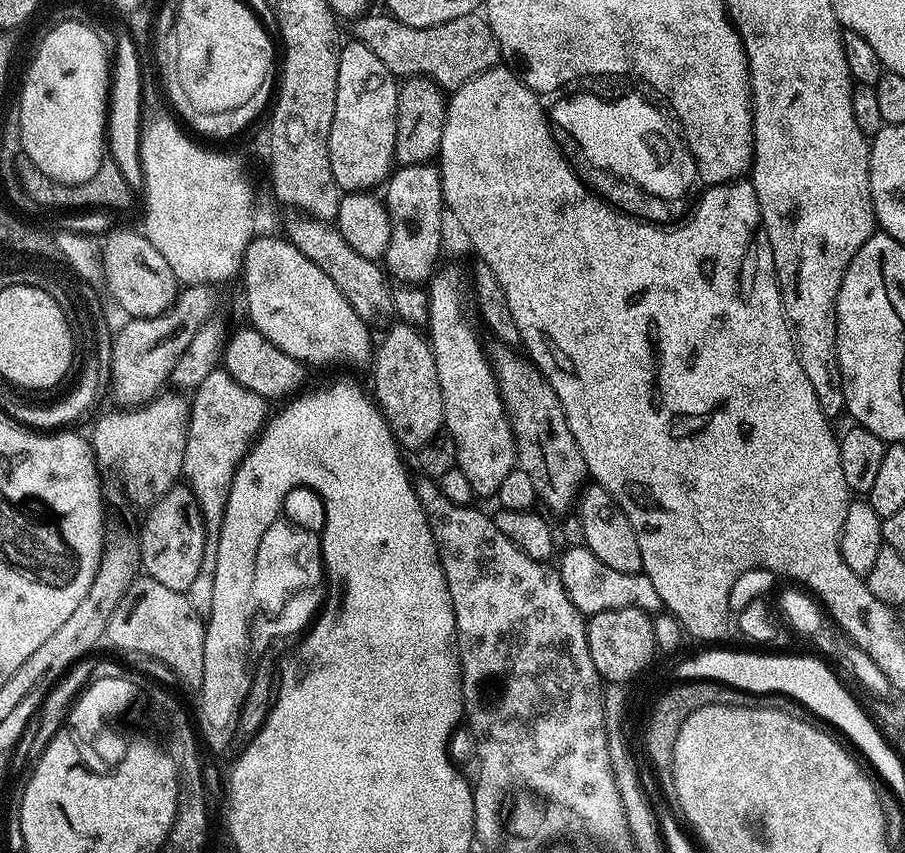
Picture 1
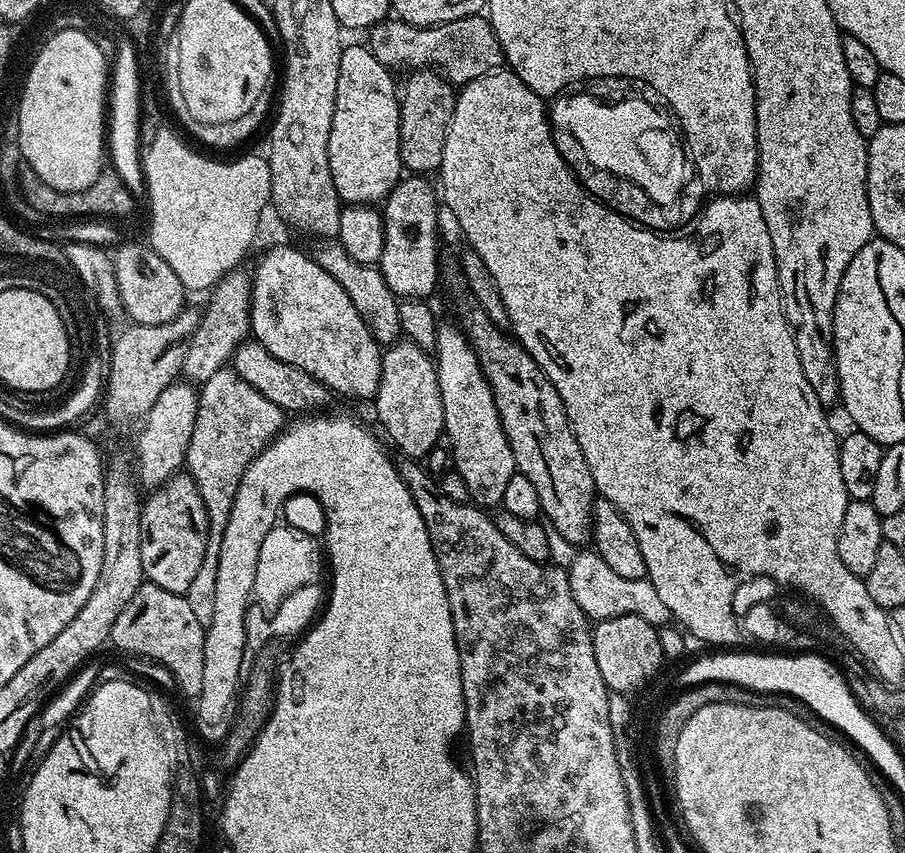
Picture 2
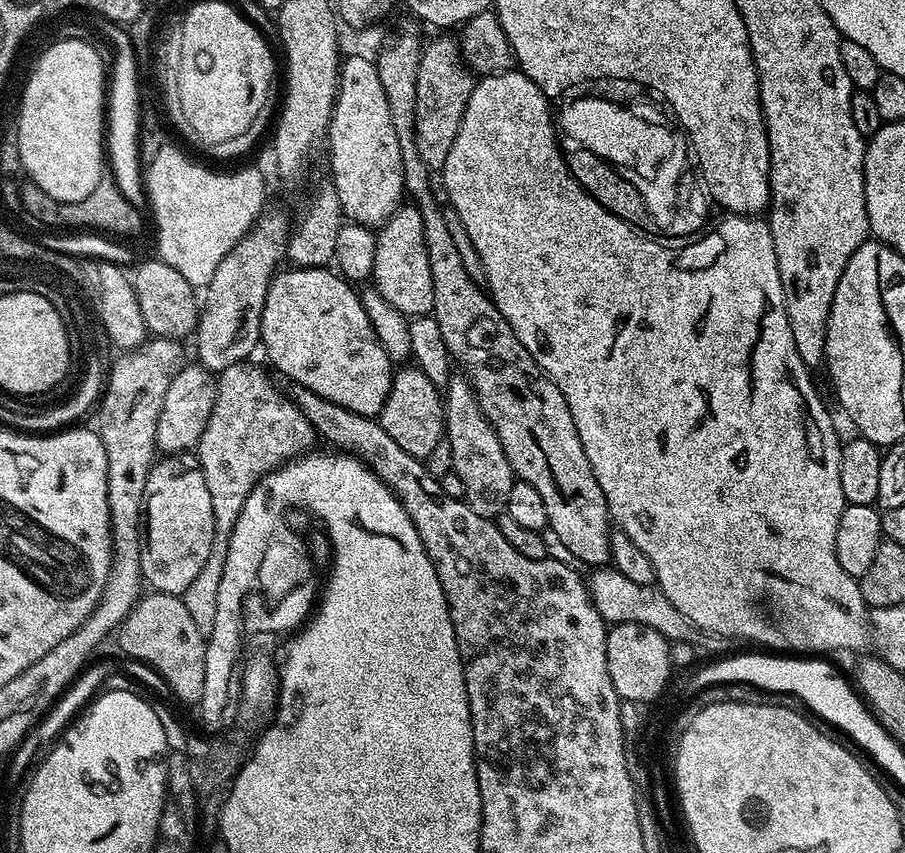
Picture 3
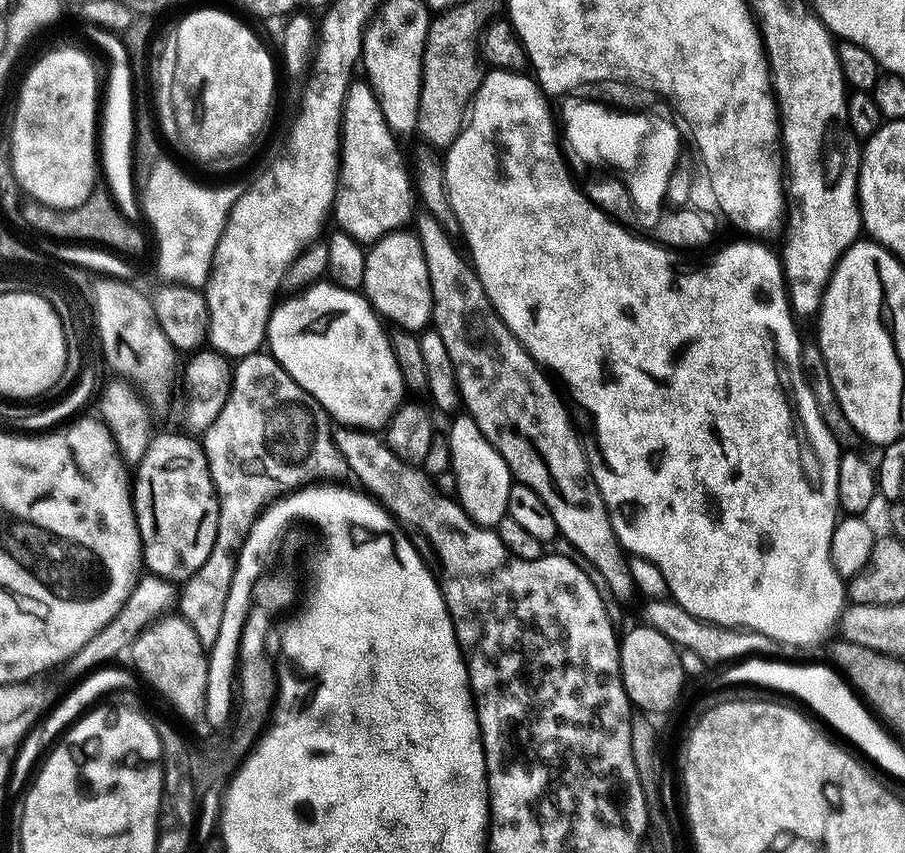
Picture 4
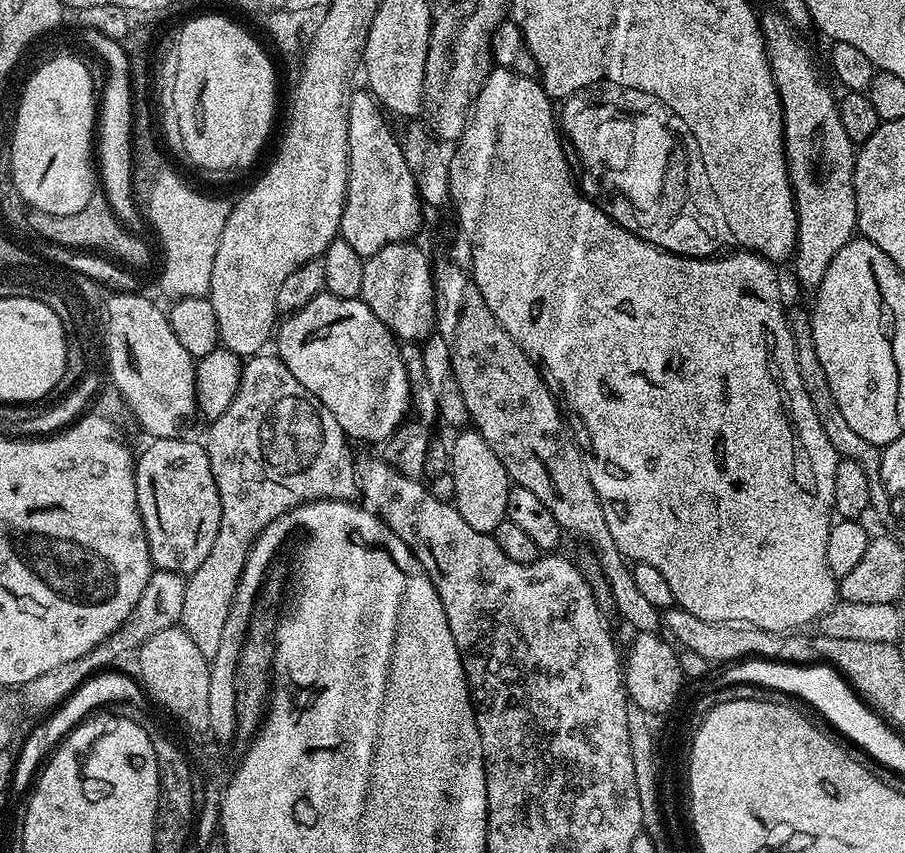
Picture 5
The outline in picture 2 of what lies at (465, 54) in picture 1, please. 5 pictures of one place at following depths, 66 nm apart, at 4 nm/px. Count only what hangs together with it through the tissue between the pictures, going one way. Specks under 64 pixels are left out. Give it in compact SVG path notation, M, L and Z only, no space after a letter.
M479 13L428 28L414 27L399 18L385 18L371 26L368 35L368 47L383 65L394 70L402 66L408 66L410 70L434 67L456 86L483 79L505 65L504 51L492 23Z

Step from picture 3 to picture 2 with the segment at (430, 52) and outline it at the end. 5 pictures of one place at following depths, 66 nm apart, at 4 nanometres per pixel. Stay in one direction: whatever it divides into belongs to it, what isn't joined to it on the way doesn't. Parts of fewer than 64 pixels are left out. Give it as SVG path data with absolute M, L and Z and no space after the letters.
M416 70L402 84L400 98L400 163L409 173L432 174L439 169L457 89L436 70Z

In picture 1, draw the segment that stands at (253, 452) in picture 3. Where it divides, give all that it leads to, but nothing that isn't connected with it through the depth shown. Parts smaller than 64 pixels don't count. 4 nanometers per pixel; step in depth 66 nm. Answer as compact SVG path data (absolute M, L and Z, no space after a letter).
M223 370L206 374L206 378L202 378L202 382L190 396L186 458L182 476L202 514L206 546L202 550L202 566L186 595L190 606L194 606L194 614L202 618L206 618L210 614L210 606L214 606L214 570L218 566L218 534L222 530L222 518L226 514L228 491L236 467L242 463L244 455L252 447L269 419L270 411L268 412L264 404L267 404L265 397L246 390Z

